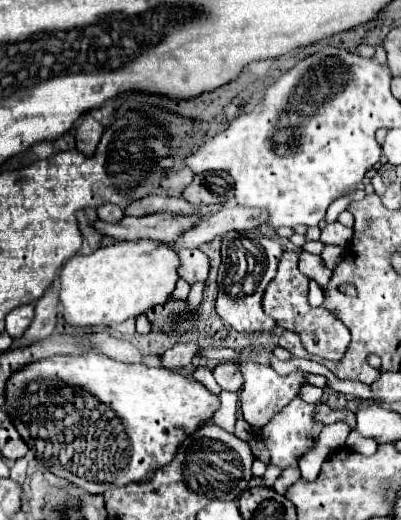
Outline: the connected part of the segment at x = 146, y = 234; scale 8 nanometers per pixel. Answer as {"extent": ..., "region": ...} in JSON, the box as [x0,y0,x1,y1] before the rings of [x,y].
{"extent":[96,214,200,242],"region":[[[150,214],[142,218],[124,216],[118,224],[104,224],[96,222],[96,228],[104,236],[112,236],[116,240],[158,240],[158,242],[172,242],[180,232],[194,226],[200,218],[198,216],[174,216],[174,214]]]}

